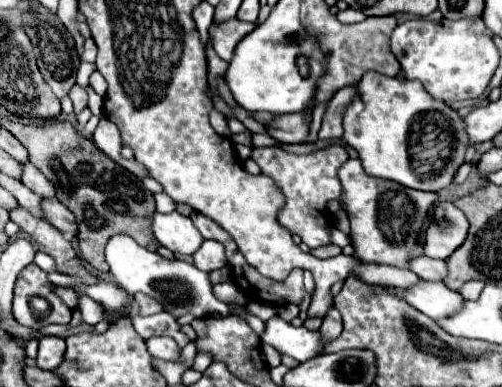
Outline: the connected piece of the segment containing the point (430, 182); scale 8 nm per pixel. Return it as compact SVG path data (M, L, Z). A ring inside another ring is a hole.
M365 72L359 80L359 98L355 98L343 118L345 128L345 142L353 146L359 152L359 158L363 162L363 168L369 176L395 180L407 188L415 190L431 190L439 192L447 186L451 186L459 166L465 162L465 152L469 146L469 136L465 130L465 122L459 116L457 110L447 106L441 100L435 100L429 96L425 86L419 80L401 80L401 78L389 78L379 72Z

